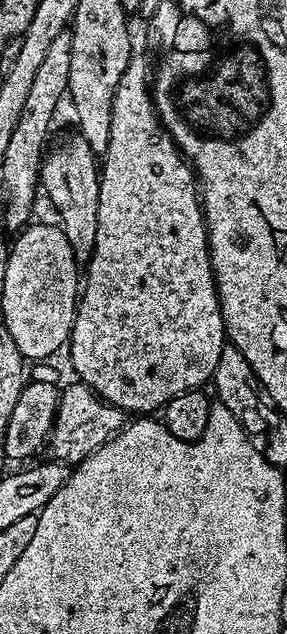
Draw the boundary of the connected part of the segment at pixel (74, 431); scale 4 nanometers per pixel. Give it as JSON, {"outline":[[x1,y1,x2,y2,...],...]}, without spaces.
{"outline":[[72,380,60,392,60,403,52,430,48,433,46,450,55,461,75,464,86,460,102,444,106,444,116,434,119,434,126,425,125,411,120,410,114,404,110,404,105,398,100,398,89,386,85,386,79,380]]}

